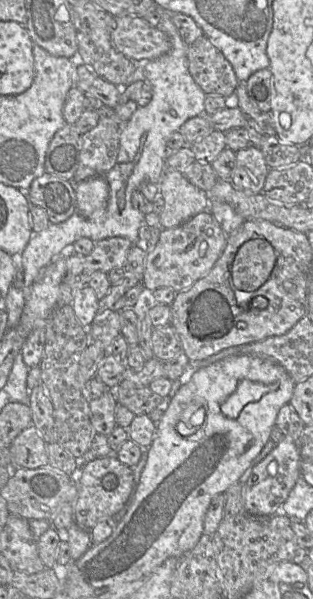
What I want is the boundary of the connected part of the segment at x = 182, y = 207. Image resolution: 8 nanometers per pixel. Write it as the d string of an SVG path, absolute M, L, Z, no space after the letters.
M166 169L163 174L161 195L164 207L159 218L163 229L178 227L210 206L207 192L174 170Z

